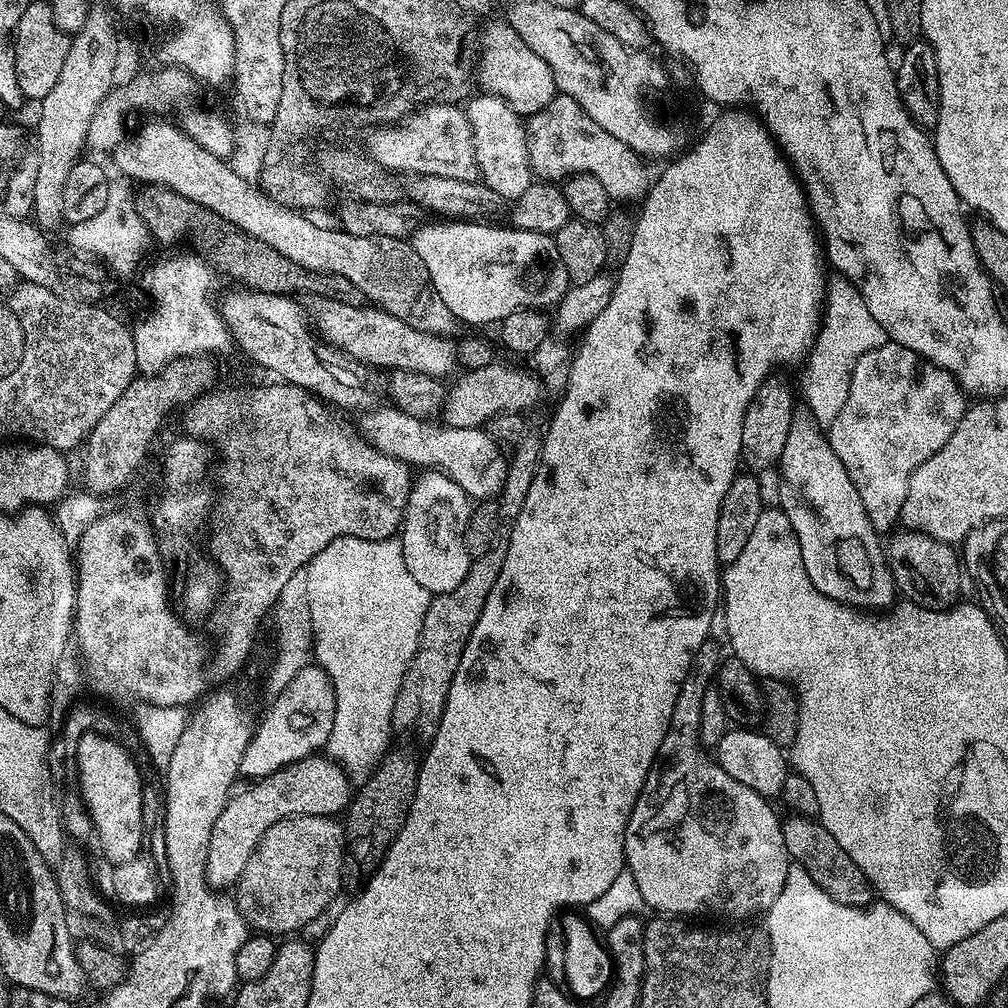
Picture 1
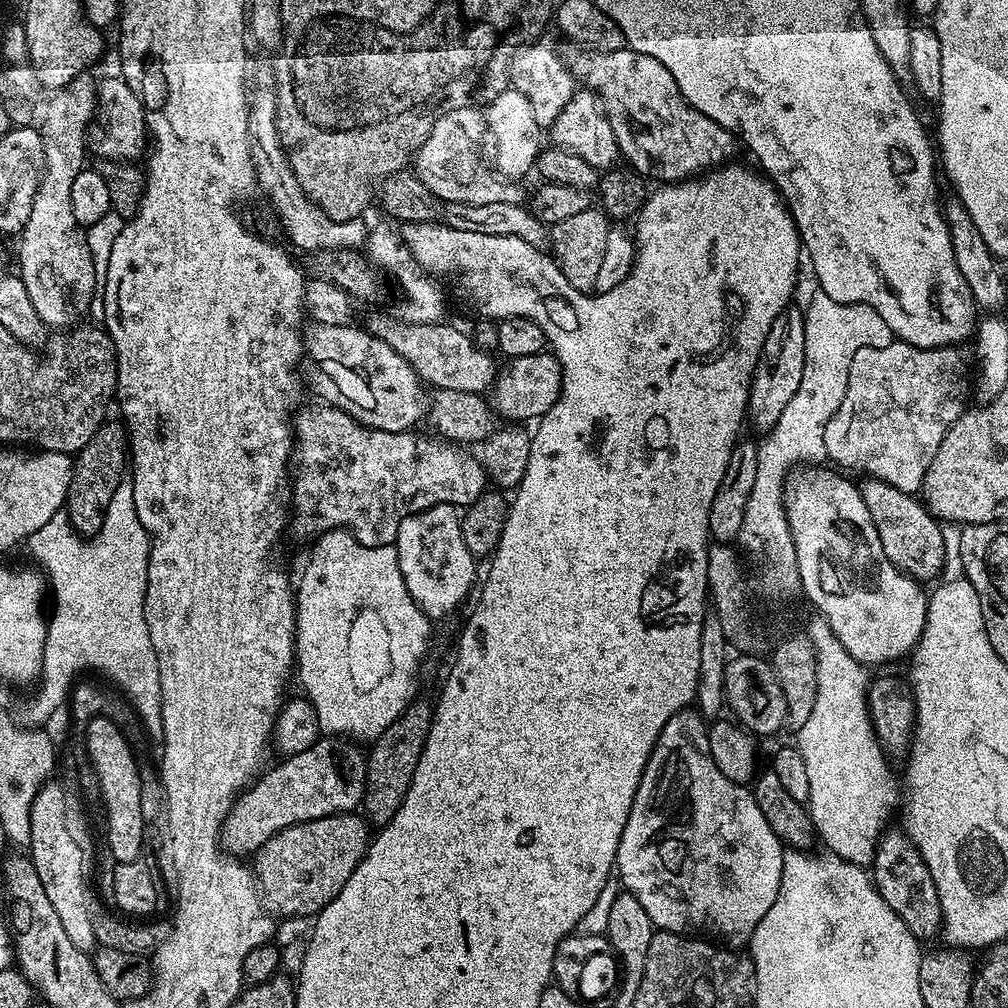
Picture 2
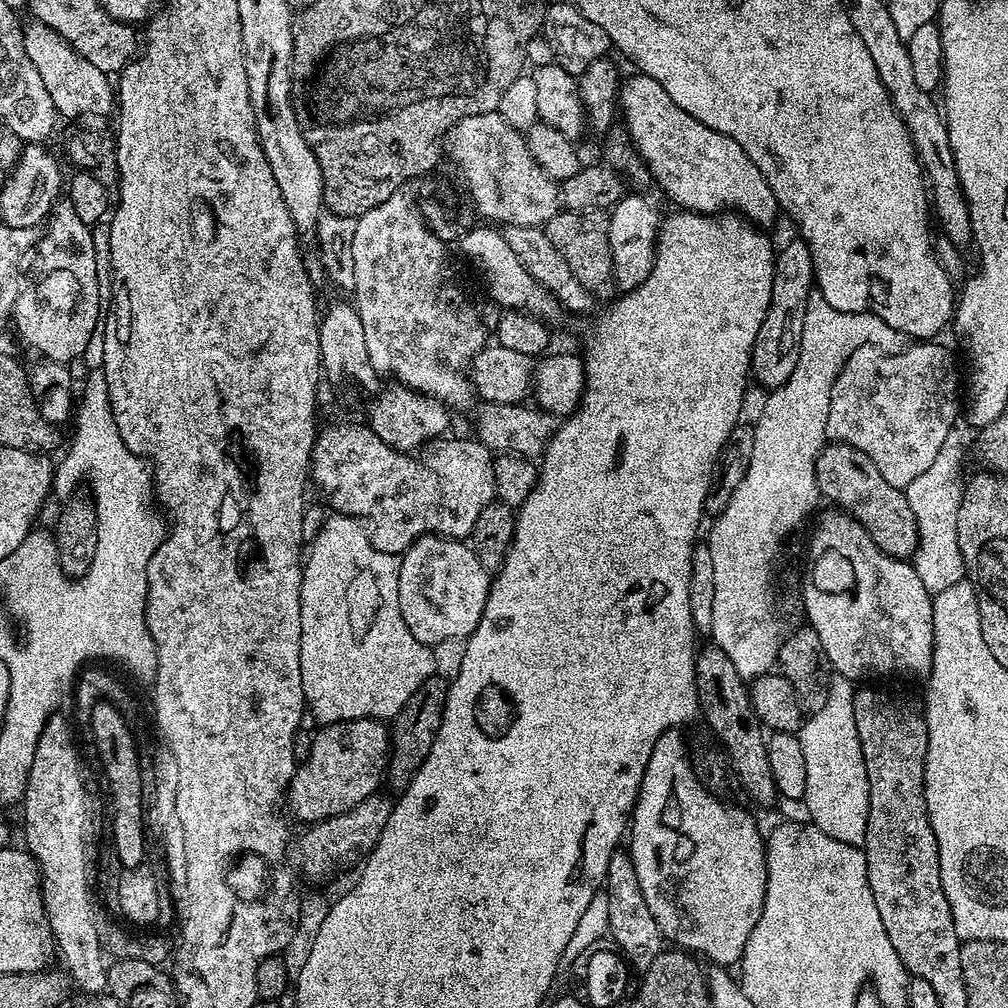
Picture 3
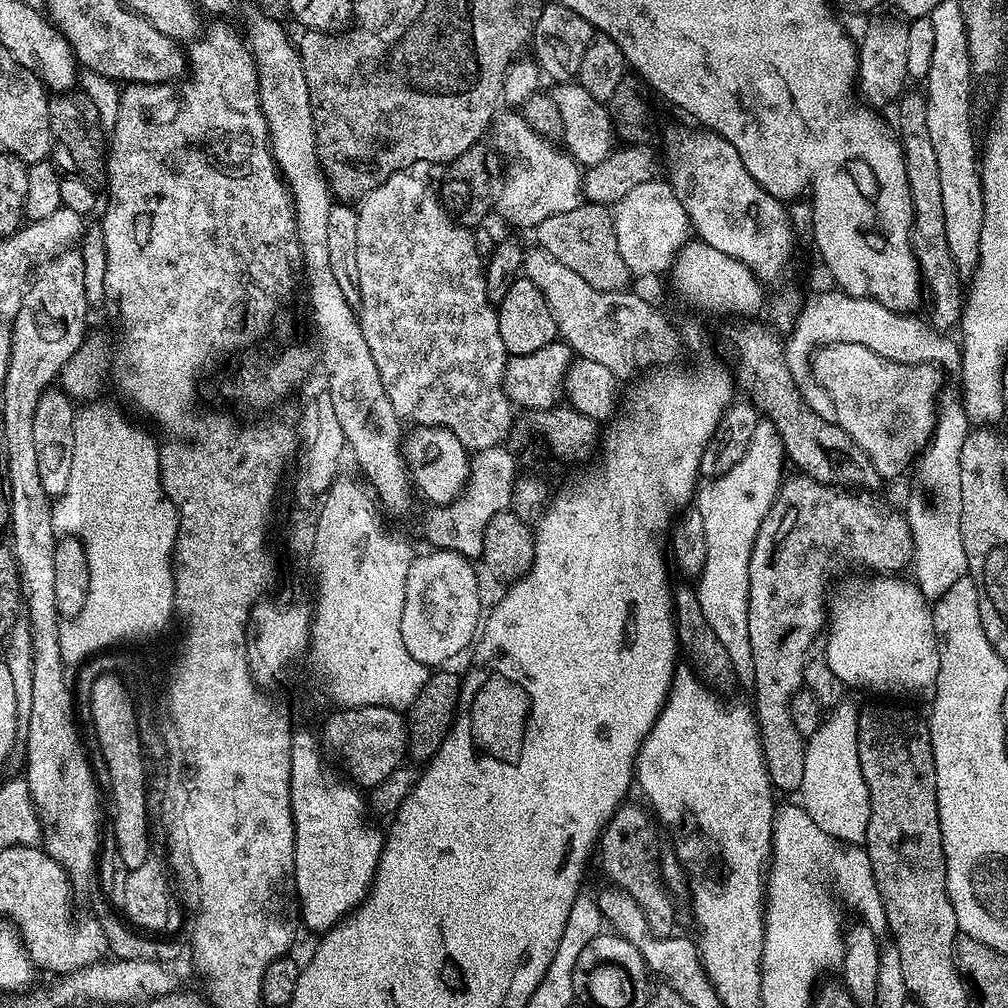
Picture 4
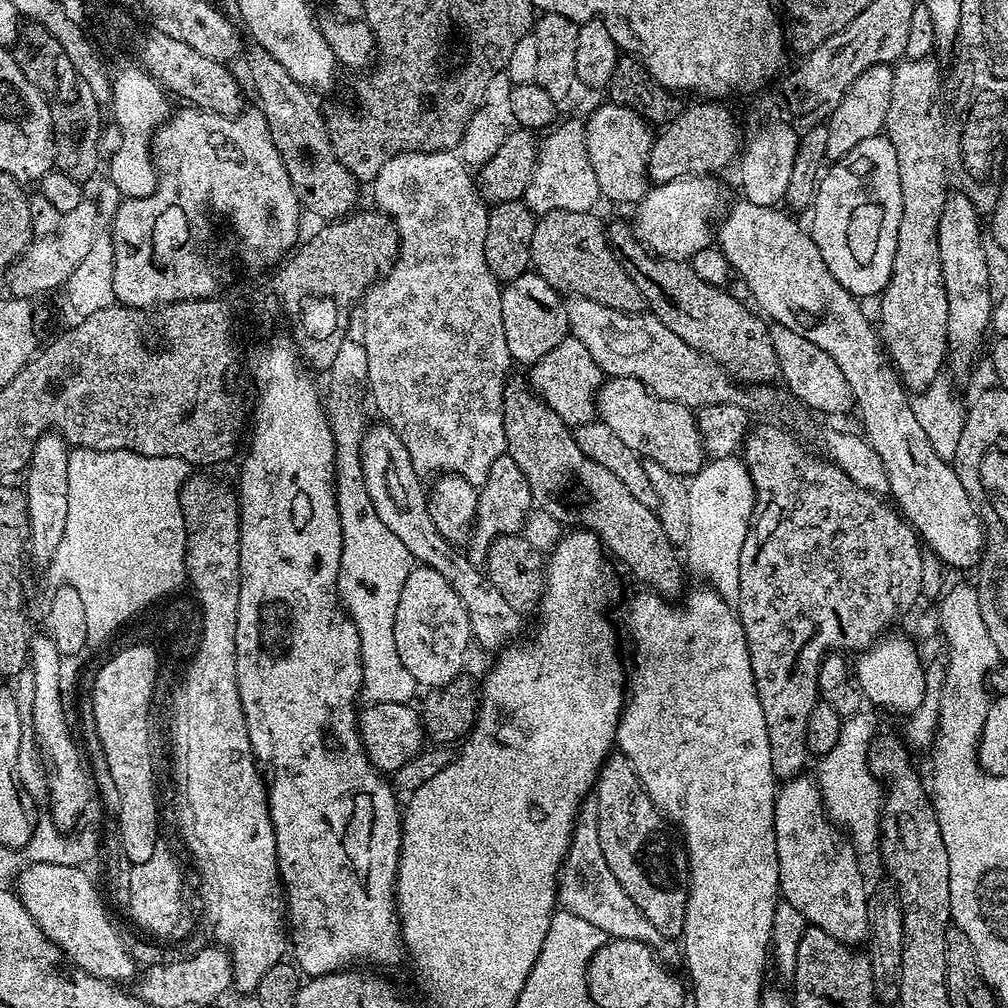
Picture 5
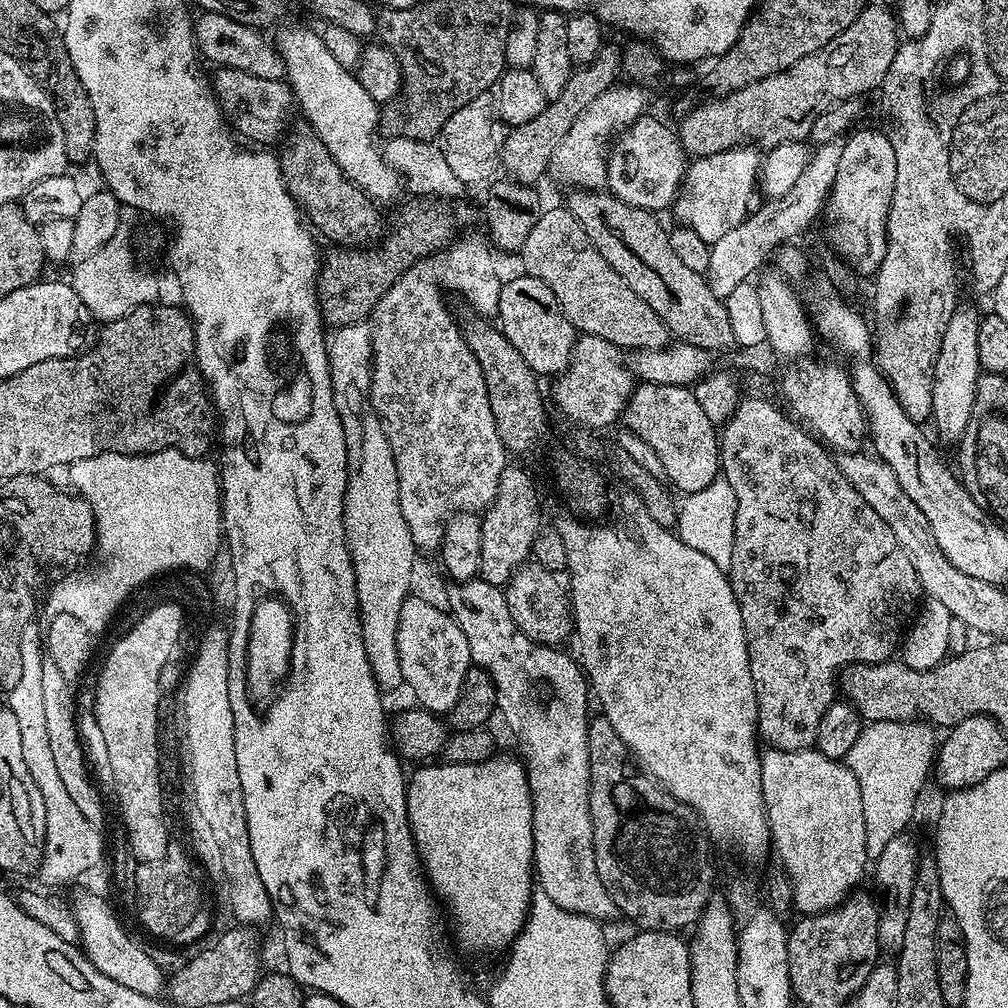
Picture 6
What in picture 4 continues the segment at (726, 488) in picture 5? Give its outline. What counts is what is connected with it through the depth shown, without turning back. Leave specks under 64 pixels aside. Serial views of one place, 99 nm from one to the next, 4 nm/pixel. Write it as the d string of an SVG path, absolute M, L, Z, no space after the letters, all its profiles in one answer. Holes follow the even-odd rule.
M766 418L757 419L754 434L750 434L750 446L746 454L742 454L742 462L734 466L724 476L718 476L707 481L708 485L701 487L694 496L694 507L701 511L703 529L706 530L706 562L698 583L695 585L696 597L702 606L702 614L706 614L706 622L710 622L710 630L718 634L718 642L726 646L726 654L730 654L730 662L737 681L748 686L755 685L754 666L752 665L752 650L750 648L750 558L754 550L756 535L762 522L768 517L780 486L786 479L784 473L786 455L776 428Z

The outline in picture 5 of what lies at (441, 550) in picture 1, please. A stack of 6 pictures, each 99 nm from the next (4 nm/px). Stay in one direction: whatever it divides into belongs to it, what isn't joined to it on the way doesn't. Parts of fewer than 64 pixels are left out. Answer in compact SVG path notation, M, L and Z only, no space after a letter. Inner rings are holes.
M423 566L413 567L412 573L406 578L406 586L402 586L402 598L398 598L398 610L394 614L394 646L398 646L398 658L402 658L402 666L406 666L406 670L410 670L410 674L414 674L417 685L424 690L435 690L437 688L445 688L446 685L456 676L461 675L464 664L464 655L468 652L468 644L472 640L472 631L470 630L470 622L466 614L466 606L462 606L462 598L458 598L458 594L452 588L452 584L442 578L442 574L433 568Z

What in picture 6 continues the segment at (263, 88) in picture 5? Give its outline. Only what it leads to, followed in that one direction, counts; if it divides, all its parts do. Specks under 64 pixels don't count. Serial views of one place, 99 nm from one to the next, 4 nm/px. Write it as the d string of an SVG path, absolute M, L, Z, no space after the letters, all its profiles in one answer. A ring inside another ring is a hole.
M292 130L287 133L278 159L284 184L306 215L307 223L326 239L333 240L336 243L333 245L343 248L363 248L379 241L382 236L379 220L381 209L377 201L370 199L357 184L346 178L338 162L334 162L330 150L314 131L305 131Z

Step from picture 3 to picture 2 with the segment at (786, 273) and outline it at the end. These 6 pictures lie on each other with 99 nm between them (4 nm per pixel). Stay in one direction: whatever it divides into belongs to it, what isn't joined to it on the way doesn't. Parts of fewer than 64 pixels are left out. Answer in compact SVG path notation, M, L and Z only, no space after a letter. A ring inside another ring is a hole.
M787 309L774 320L752 377L751 390L748 392L748 416L761 432L767 432L777 424L802 380L805 366L805 322L803 311L794 309Z

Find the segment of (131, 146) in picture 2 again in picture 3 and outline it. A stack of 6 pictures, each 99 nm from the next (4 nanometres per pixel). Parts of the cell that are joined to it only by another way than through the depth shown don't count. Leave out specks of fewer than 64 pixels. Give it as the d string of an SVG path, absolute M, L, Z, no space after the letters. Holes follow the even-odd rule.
M28 22L23 25L23 29L26 58L34 62L34 70L38 70L42 86L46 86L46 94L50 94L50 102L54 102L61 117L73 112L84 123L81 125L100 126L96 124L117 111L118 96L113 81L112 84L108 81L111 80L109 73L98 70L98 66L90 66L86 58L79 56L63 38L44 24Z

